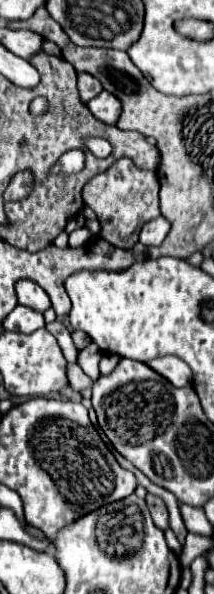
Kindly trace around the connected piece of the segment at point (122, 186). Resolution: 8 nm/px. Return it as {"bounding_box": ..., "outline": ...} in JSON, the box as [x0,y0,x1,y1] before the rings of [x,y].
{"bounding_box":[82,157,162,249],"outline":[[[122,157],[108,171],[96,175],[84,185],[82,199],[98,215],[102,225],[102,239],[106,239],[108,243],[120,249],[130,249],[138,243],[140,229],[148,221],[162,215],[158,205],[158,191],[160,191],[160,183],[154,171],[144,171],[136,167],[132,159]]]}

